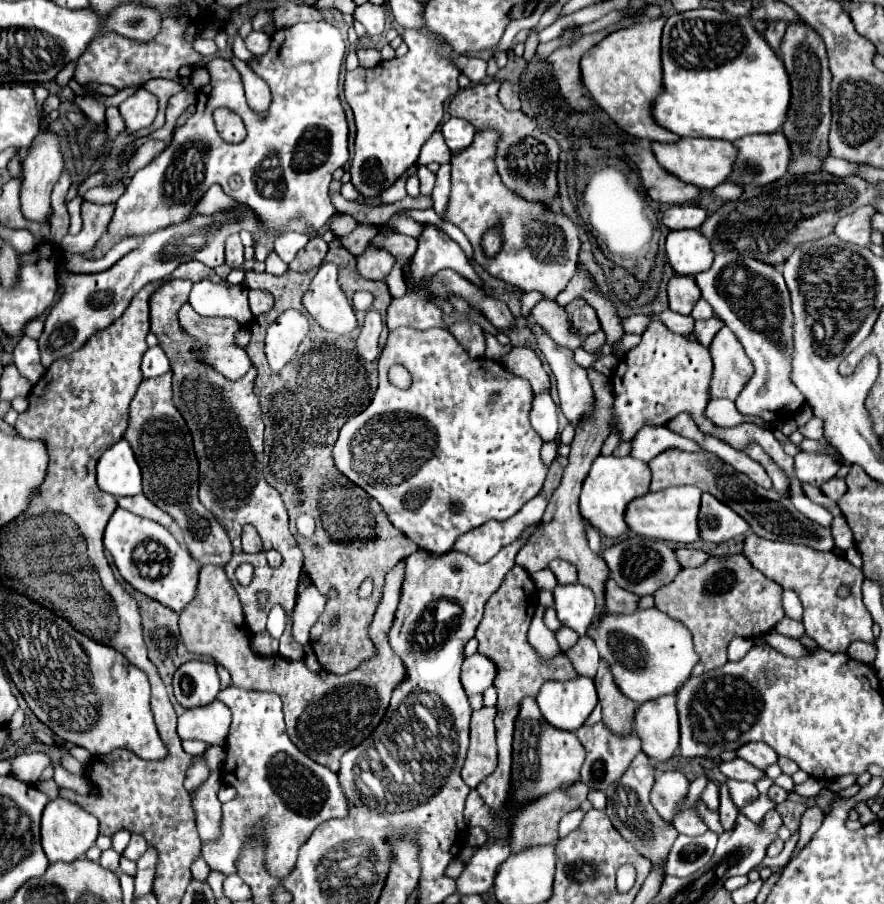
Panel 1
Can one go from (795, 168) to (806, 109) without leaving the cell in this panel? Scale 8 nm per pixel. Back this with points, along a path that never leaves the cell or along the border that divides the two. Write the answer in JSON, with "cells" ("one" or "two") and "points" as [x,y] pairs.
{"cells":"one","points":[[803,139]]}

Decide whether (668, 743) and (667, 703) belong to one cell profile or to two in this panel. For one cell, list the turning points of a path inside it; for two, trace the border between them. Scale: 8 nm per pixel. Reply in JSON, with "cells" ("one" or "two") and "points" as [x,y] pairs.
{"cells":"one","points":[[665,723]]}

